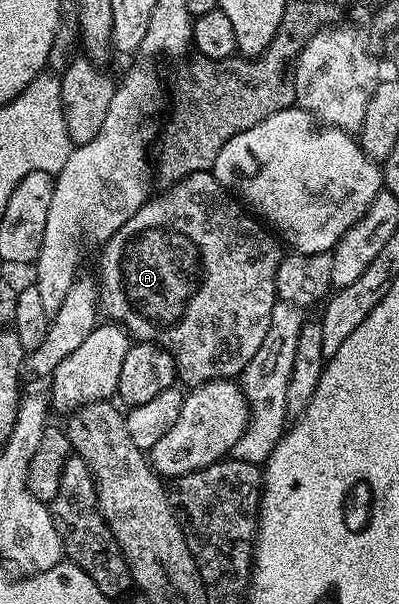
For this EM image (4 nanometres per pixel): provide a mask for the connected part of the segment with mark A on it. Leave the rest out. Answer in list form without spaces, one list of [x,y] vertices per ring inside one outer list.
[[[201,170],[188,176],[182,182],[173,183],[167,190],[170,190],[167,194],[147,200],[138,209],[136,216],[132,216],[132,220],[128,220],[128,224],[121,226],[101,247],[102,255],[98,258],[98,274],[96,273],[98,304],[101,313],[105,317],[107,314],[110,317],[107,319],[111,323],[121,326],[131,339],[154,342],[157,346],[163,346],[174,357],[174,366],[178,370],[177,381],[187,382],[187,387],[193,388],[203,386],[206,382],[237,379],[242,369],[252,360],[252,356],[256,356],[260,344],[264,344],[264,336],[268,336],[268,324],[272,324],[272,308],[278,301],[276,268],[280,268],[280,260],[284,257],[283,247],[279,239],[257,217],[249,218],[241,210],[243,207],[214,179],[213,173]]]

